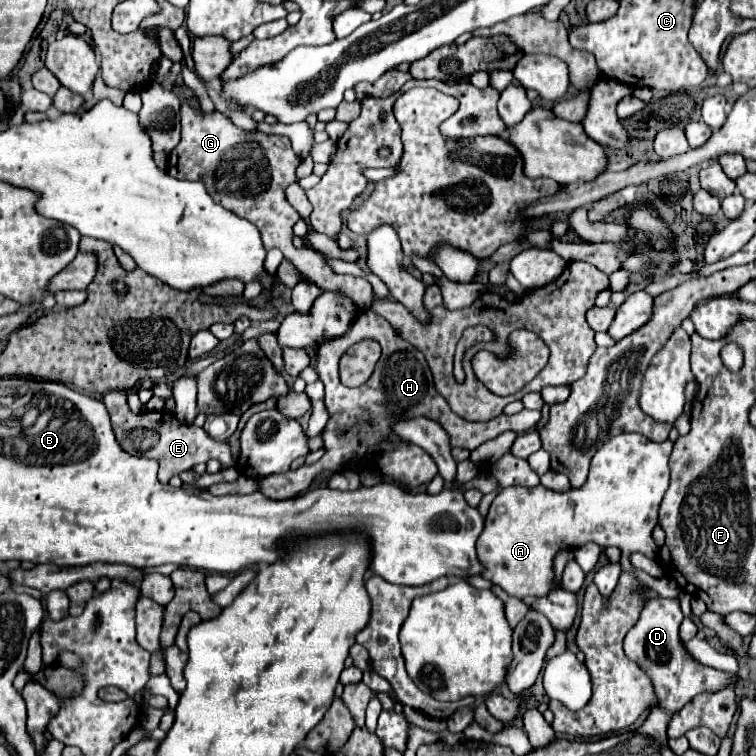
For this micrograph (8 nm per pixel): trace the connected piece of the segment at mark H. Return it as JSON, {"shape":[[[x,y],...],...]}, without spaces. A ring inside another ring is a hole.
{"shape":[[[362,310],[358,320],[354,322],[354,326],[350,328],[350,332],[344,334],[342,338],[330,340],[318,348],[316,370],[326,388],[324,404],[330,414],[330,420],[322,432],[326,454],[318,462],[314,462],[310,466],[304,464],[294,472],[260,478],[260,490],[268,498],[274,498],[274,500],[292,498],[292,496],[300,494],[302,490],[308,490],[314,476],[320,474],[322,470],[340,472],[344,466],[360,466],[362,470],[376,470],[382,476],[388,476],[394,482],[398,482],[404,490],[414,490],[420,484],[428,484],[438,474],[438,466],[430,458],[430,454],[426,454],[416,444],[410,444],[410,442],[394,444],[388,438],[390,434],[394,434],[392,424],[400,422],[400,420],[412,420],[412,418],[420,418],[420,416],[430,418],[448,432],[452,448],[468,448],[468,450],[478,448],[480,444],[496,438],[504,430],[512,430],[516,434],[528,432],[540,420],[540,410],[522,410],[512,416],[500,414],[488,422],[468,422],[468,420],[456,416],[448,408],[448,402],[436,392],[434,382],[432,382],[432,372],[430,372],[422,352],[416,350],[406,340],[402,340],[400,336],[396,336],[392,324],[388,324],[386,318],[374,314],[372,310]],[[366,338],[374,338],[380,342],[382,356],[374,368],[374,374],[368,378],[368,382],[364,382],[358,388],[348,388],[340,382],[340,376],[338,376],[338,356],[342,356],[344,350],[350,348],[352,344]],[[384,444],[394,446],[394,450],[382,450]]]}

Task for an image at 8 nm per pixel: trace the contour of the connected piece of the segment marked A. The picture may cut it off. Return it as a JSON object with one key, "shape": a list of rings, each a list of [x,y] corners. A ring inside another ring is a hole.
{"shape":[[[620,434],[608,440],[592,458],[592,470],[584,486],[570,488],[568,492],[554,492],[544,488],[542,484],[534,488],[524,486],[510,486],[504,488],[492,502],[490,512],[486,516],[484,530],[476,542],[478,560],[484,566],[482,576],[498,586],[502,586],[510,596],[516,598],[532,598],[544,596],[550,592],[552,584],[552,560],[560,550],[574,550],[586,542],[596,542],[600,546],[616,546],[622,550],[620,566],[622,571],[633,572],[648,588],[651,588],[664,598],[676,598],[682,589],[673,578],[655,579],[647,573],[638,570],[630,564],[632,552],[642,552],[648,558],[654,558],[658,548],[652,538],[652,530],[658,524],[658,508],[668,488],[670,470],[668,470],[668,456],[672,452],[670,440],[666,442],[652,442],[640,434]]]}

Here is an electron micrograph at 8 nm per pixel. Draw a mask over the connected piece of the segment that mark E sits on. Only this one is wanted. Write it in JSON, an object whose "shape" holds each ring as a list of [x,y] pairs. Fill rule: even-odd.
{"shape":[[[108,392],[104,396],[104,406],[110,412],[112,420],[112,430],[116,434],[118,444],[122,446],[124,452],[132,456],[146,456],[154,458],[160,464],[160,482],[166,484],[172,476],[190,470],[196,464],[208,462],[210,458],[218,458],[226,468],[232,464],[232,452],[228,442],[218,442],[206,436],[204,428],[198,426],[188,426],[182,424],[174,418],[172,412],[142,412],[142,414],[132,414],[126,404],[126,392]]]}

